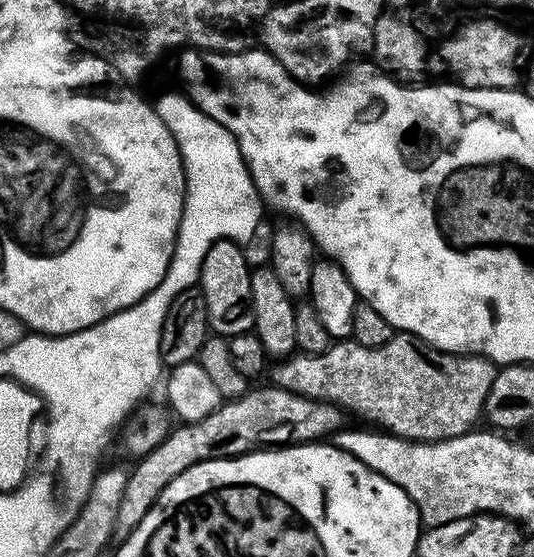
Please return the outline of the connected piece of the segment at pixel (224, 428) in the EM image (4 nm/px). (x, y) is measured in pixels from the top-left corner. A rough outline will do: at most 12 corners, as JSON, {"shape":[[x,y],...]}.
{"shape":[[274,385],[184,422],[130,468],[114,538],[206,459],[314,443],[336,404]]}

